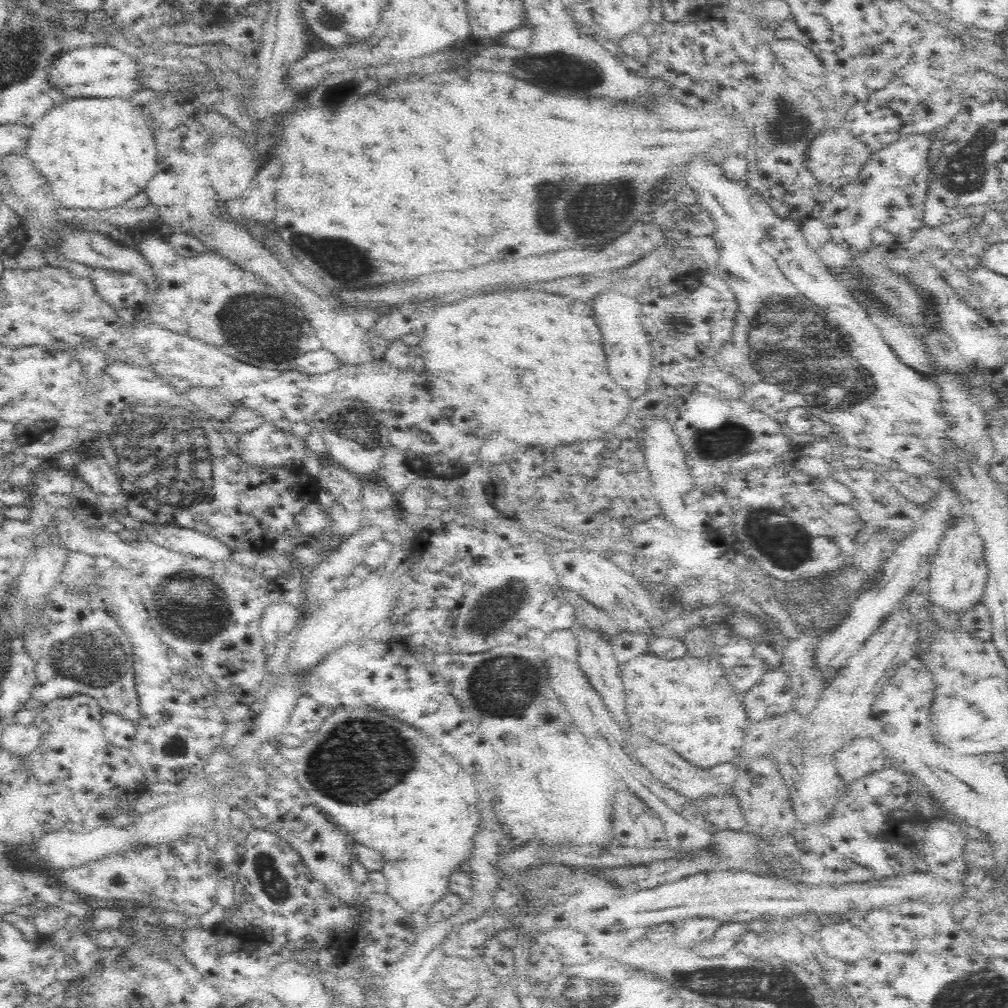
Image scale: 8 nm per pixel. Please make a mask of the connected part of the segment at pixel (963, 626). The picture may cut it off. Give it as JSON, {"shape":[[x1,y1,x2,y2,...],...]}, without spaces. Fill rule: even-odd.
{"shape":[[982,597,963,609,961,613,955,613,952,618,957,630,967,632,979,642,992,642,991,614]]}

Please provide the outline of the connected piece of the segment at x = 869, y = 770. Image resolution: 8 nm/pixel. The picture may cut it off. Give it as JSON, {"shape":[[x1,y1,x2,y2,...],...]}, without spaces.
{"shape":[[871,737,844,745,840,752,833,754,833,759,838,776,845,786,881,773,890,764,881,747]]}

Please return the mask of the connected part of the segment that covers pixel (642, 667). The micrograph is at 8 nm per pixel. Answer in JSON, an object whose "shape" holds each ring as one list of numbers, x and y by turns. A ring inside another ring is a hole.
{"shape":[[713,653,708,659,690,656,665,660,653,655,643,655,621,666,623,684,622,700,631,729,646,734,648,738,670,746,685,761,700,770,709,771,721,764,735,764,740,758,749,719,746,709,729,680,724,676,723,665,728,656]]}

